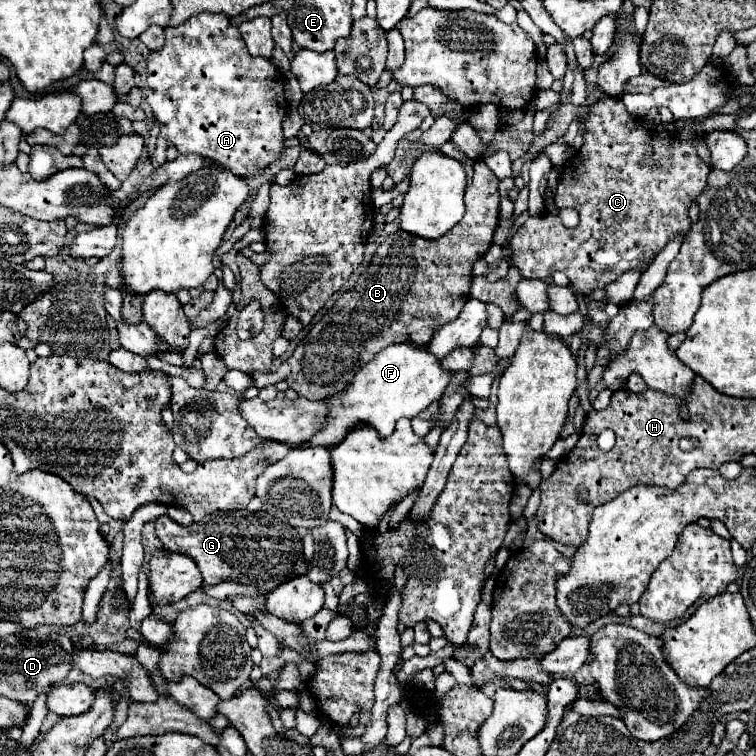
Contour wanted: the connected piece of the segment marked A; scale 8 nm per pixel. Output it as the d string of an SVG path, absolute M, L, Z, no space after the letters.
M199 13L179 27L165 29L165 45L159 51L151 51L147 61L145 97L155 119L161 123L157 147L151 155L153 167L161 167L165 163L167 141L171 141L181 155L195 153L209 157L241 177L257 175L283 153L281 123L289 105L285 99L281 73L269 59L249 55L239 29L231 25L225 15Z

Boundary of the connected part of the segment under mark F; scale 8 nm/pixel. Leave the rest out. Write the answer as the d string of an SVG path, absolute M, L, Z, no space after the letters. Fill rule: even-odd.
M411 343L389 345L387 349L377 353L371 363L357 371L347 391L325 399L329 425L325 425L323 431L317 431L317 435L313 435L313 439L309 439L309 443L303 443L301 447L333 447L341 443L341 439L345 439L345 435L353 431L353 427L359 425L373 427L379 439L385 439L395 431L395 423L401 417L413 419L433 401L439 401L451 377L453 373L441 369L441 361L433 357L427 347L413 347Z

